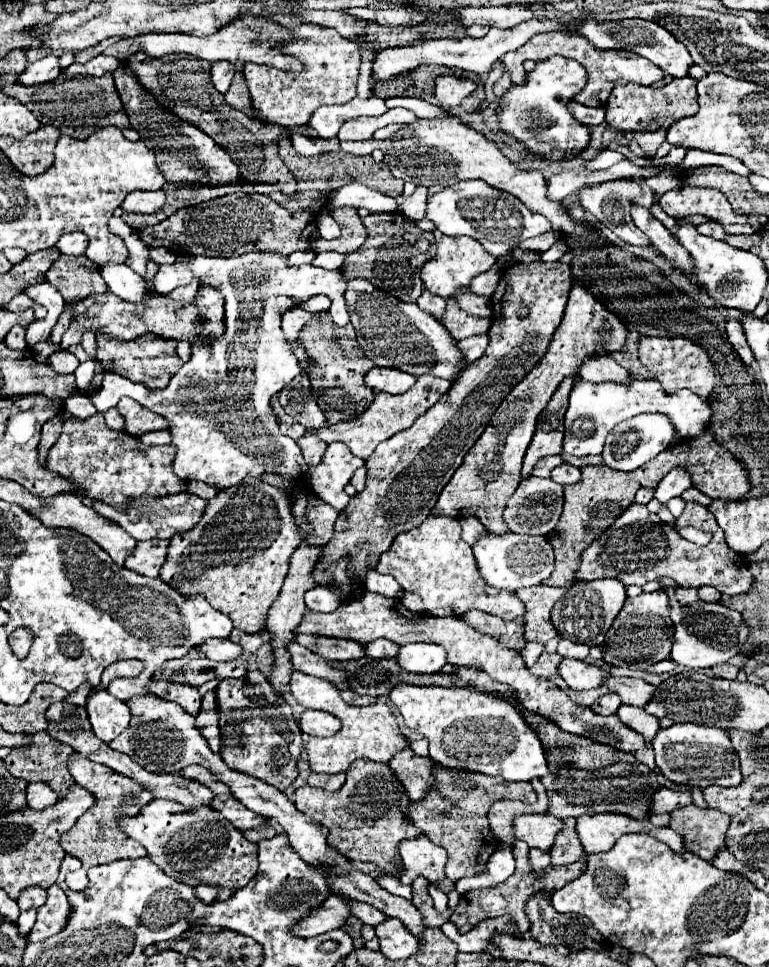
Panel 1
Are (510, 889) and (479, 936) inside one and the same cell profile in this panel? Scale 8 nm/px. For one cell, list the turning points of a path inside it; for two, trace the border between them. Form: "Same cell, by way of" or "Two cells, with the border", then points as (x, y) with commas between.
Two cells, with the border (449, 922), (452, 922), (456, 929), (461, 934), (464, 934), (469, 933), (480, 921), (510, 916), (518, 924), (519, 932), (523, 934)

